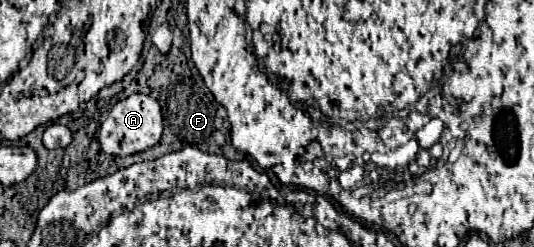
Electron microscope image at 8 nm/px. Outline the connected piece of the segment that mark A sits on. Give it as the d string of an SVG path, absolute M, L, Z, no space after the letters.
M130 94L128 98L118 100L98 130L98 142L102 150L112 156L130 156L148 150L160 140L160 136L162 136L162 110L160 104L148 94Z

